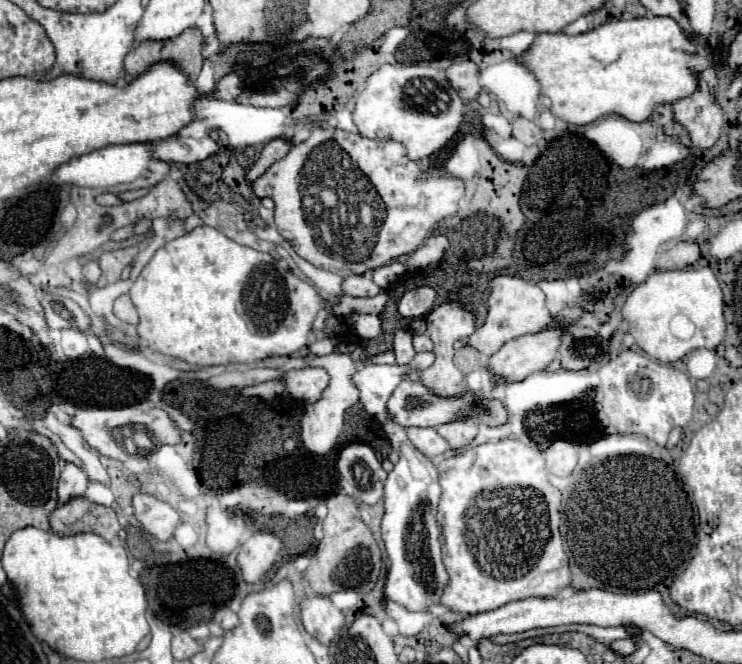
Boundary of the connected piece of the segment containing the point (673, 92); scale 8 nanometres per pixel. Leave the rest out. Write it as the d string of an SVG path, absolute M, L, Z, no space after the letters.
M666 16L614 20L578 36L568 36L564 32L536 34L532 46L522 56L516 56L516 62L536 76L542 94L552 102L550 112L556 118L578 126L590 124L606 114L618 114L630 122L644 122L650 118L656 104L670 104L678 98L690 96L698 88L696 74L708 66L706 48L698 38L694 36L688 40L682 28Z

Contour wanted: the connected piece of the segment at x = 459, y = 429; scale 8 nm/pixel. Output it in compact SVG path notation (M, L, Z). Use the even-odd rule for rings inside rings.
M462 416L454 422L440 424L436 430L450 442L450 448L460 448L464 444L470 444L478 432L478 426L472 420L472 416Z

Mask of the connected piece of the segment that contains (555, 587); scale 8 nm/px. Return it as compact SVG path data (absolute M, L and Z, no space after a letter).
M520 440L488 442L442 460L438 472L442 488L438 518L444 536L444 566L448 572L448 584L444 586L438 604L460 614L480 614L530 596L548 598L570 586L572 572L562 546L556 514L560 490L550 484L544 470L544 458L538 450Z

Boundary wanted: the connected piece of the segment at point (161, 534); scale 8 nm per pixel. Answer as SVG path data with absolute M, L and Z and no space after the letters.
M146 494L134 496L134 516L142 524L144 532L158 538L160 542L170 540L176 526L180 524L180 516L170 504Z

